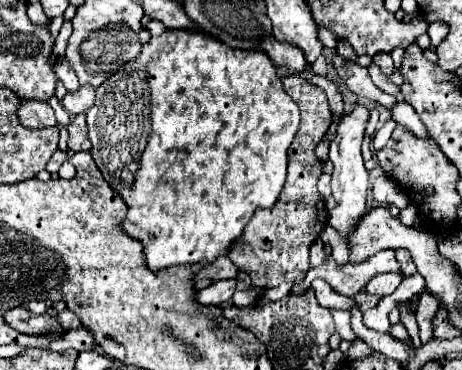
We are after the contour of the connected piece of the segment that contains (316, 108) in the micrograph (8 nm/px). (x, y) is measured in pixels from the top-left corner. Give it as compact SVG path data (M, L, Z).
M285 76L285 92L297 102L301 110L299 132L289 148L289 172L287 182L279 194L279 200L271 208L257 208L253 220L245 226L243 234L233 244L245 244L245 248L229 248L229 258L237 262L239 270L251 272L255 288L273 288L281 282L299 282L305 278L309 264L309 248L319 238L323 222L327 226L325 200L317 192L317 180L321 176L321 162L315 156L315 146L323 140L331 126L331 110L325 92L305 80L303 76Z

